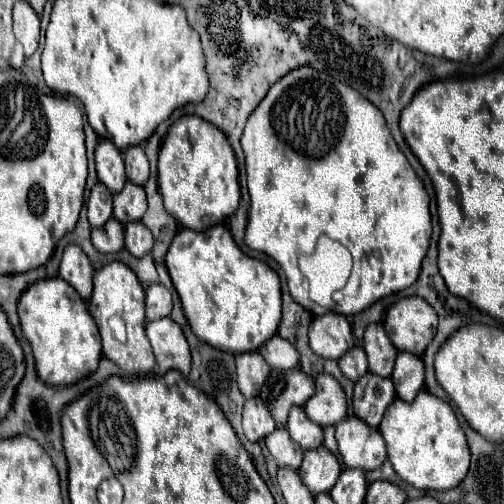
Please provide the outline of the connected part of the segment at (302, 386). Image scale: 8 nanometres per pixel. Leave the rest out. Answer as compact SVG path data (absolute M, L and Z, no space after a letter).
M301 370L291 372L273 372L263 384L261 400L271 410L277 424L287 424L287 414L291 406L305 406L305 402L313 396L315 382Z

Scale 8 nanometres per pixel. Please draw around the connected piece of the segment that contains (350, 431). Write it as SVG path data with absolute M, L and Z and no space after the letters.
M345 418L335 426L339 454L347 468L361 468L365 472L381 468L387 458L387 446L379 430L369 428L359 418Z

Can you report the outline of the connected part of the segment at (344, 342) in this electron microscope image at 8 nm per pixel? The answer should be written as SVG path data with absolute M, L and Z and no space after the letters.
M327 312L317 316L309 328L311 350L323 358L339 360L353 346L351 326L343 314Z

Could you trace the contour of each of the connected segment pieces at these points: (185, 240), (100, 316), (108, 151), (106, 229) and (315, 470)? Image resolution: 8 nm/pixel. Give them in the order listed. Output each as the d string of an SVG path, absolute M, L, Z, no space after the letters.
M217 224L211 228L211 236L205 232L195 230L181 230L179 236L171 242L171 248L167 250L165 258L169 276L173 280L173 286L181 298L185 318L193 330L193 334L207 342L209 346L231 352L231 354L243 354L243 352L255 352L259 350L271 336L277 334L277 326L281 322L281 288L279 288L279 276L261 260L249 258L233 240L227 226Z
M111 262L95 272L93 284L95 288L89 300L89 312L95 318L103 340L103 356L115 362L127 376L145 376L153 372L155 356L145 334L145 290L133 270L123 262Z
M101 140L95 148L95 164L97 164L97 176L99 182L105 184L113 194L117 194L123 184L127 182L123 156L121 152L111 144L111 140Z
M111 218L111 220L107 220L107 224L103 228L91 230L91 242L103 254L119 252L125 242L125 228L115 218Z
M325 446L305 452L303 464L299 468L299 476L313 496L329 492L331 486L335 486L339 474L341 474L341 466Z

